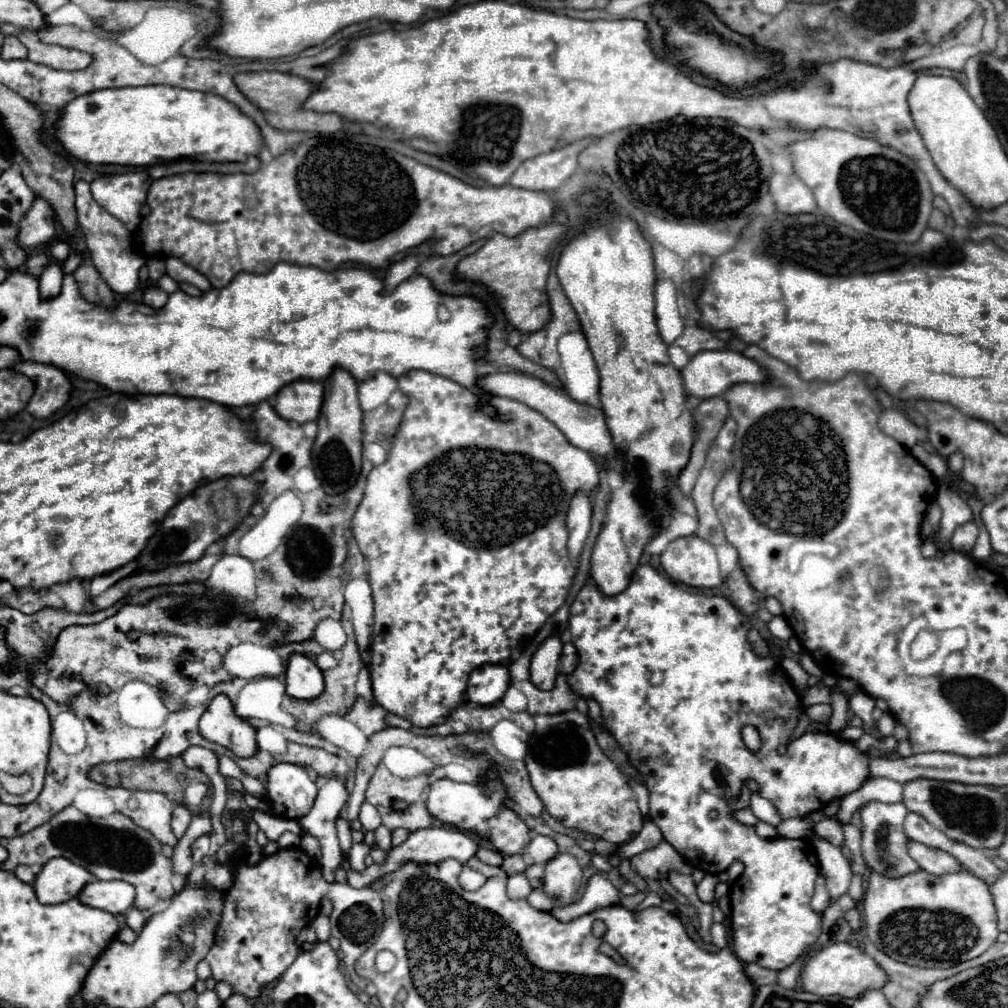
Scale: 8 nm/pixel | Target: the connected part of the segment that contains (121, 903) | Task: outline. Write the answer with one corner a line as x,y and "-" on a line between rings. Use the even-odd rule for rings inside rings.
89,881
77,895
83,905
103,909
109,913
125,913
135,899
135,887
127,881

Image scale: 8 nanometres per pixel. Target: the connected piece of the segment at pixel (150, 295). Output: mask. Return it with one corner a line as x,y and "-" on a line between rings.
155,285
147,287
147,289
145,289
145,295
143,295
143,303
149,305
149,307
155,307
155,309
163,307
163,305
167,303
167,299
169,299
169,295
167,295
165,291
157,289

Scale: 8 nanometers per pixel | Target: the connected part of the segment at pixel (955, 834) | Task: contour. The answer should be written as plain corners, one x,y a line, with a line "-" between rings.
915,779
903,785
903,805
909,811
925,817
933,827
943,831
947,837
975,849
997,849
1007,835
1005,823
1007,803
999,789
991,789
985,785

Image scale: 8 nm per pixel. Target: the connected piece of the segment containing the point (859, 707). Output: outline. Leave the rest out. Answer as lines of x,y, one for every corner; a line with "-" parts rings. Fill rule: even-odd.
859,691
859,693
851,695
851,699
849,699
849,709
851,709
857,717
861,717
861,719
865,721
865,725
869,725
869,727
875,725
873,715
871,715
873,709
875,709
875,699
869,697
867,693

